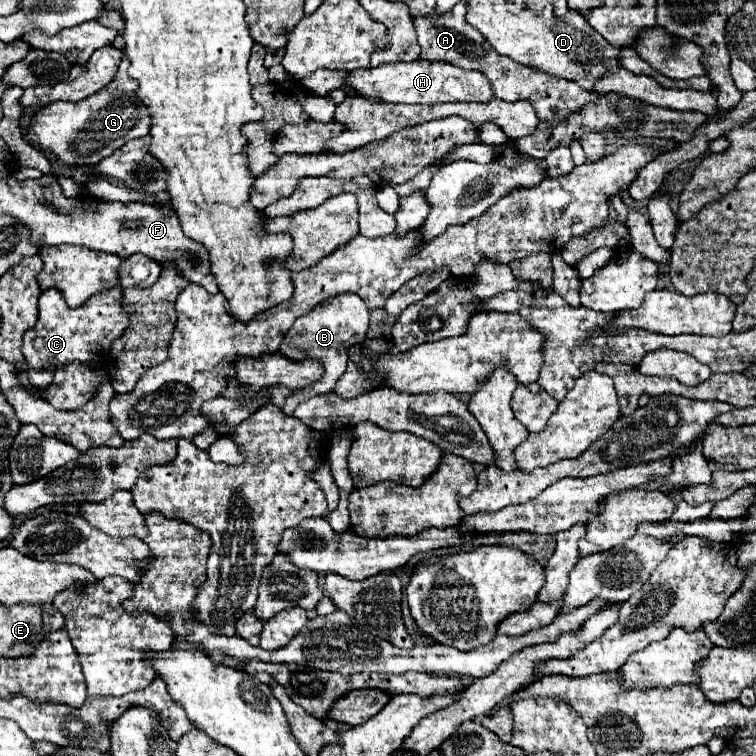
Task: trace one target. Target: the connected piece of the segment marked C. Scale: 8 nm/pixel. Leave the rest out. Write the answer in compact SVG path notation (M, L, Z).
M45 289L39 297L37 325L25 333L21 351L35 371L47 367L59 369L71 361L101 361L109 351L109 343L119 337L127 325L129 317L121 307L121 289L97 293L77 309L69 309L65 297L61 297L57 289Z

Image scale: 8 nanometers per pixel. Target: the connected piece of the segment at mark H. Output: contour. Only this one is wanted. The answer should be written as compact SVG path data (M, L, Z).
M399 61L399 63L385 63L375 69L357 69L349 73L347 83L363 97L377 97L387 103L447 103L447 101L477 101L485 103L493 99L493 89L489 79L477 71L457 69L449 63L435 63L435 61Z

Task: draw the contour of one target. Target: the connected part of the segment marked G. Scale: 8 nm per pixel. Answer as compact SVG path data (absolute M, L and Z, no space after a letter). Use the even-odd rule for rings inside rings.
M125 49L121 53L123 57L121 57L119 71L109 85L105 85L95 95L77 103L57 101L57 103L41 107L35 115L31 115L25 141L29 141L31 145L37 145L43 151L53 153L65 165L79 167L79 165L95 165L101 159L109 157L127 141L145 137L151 125L149 109L145 109L143 101L135 93L137 81L133 81L127 73L129 57Z

